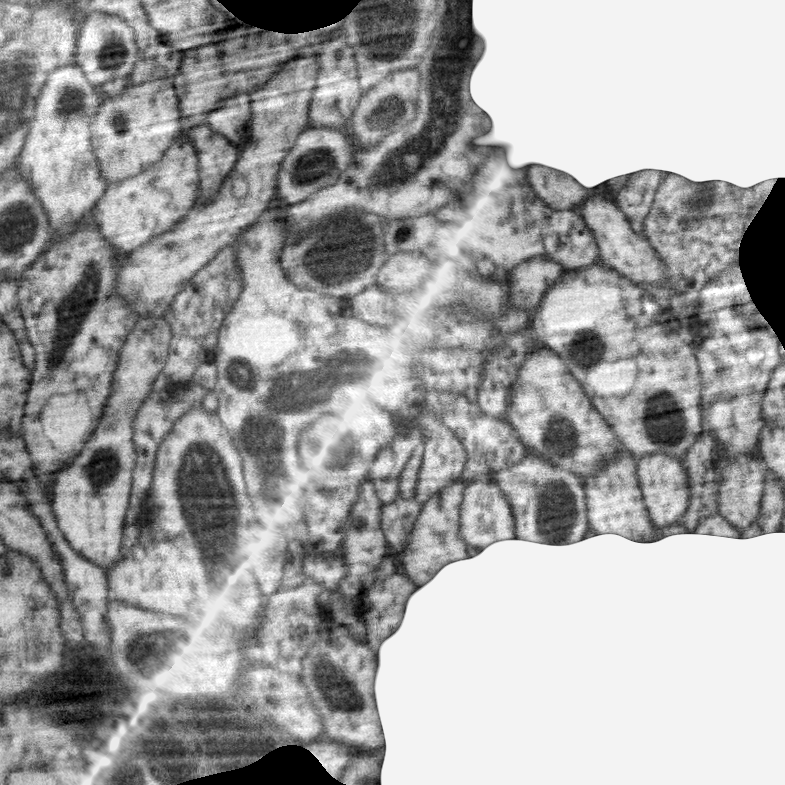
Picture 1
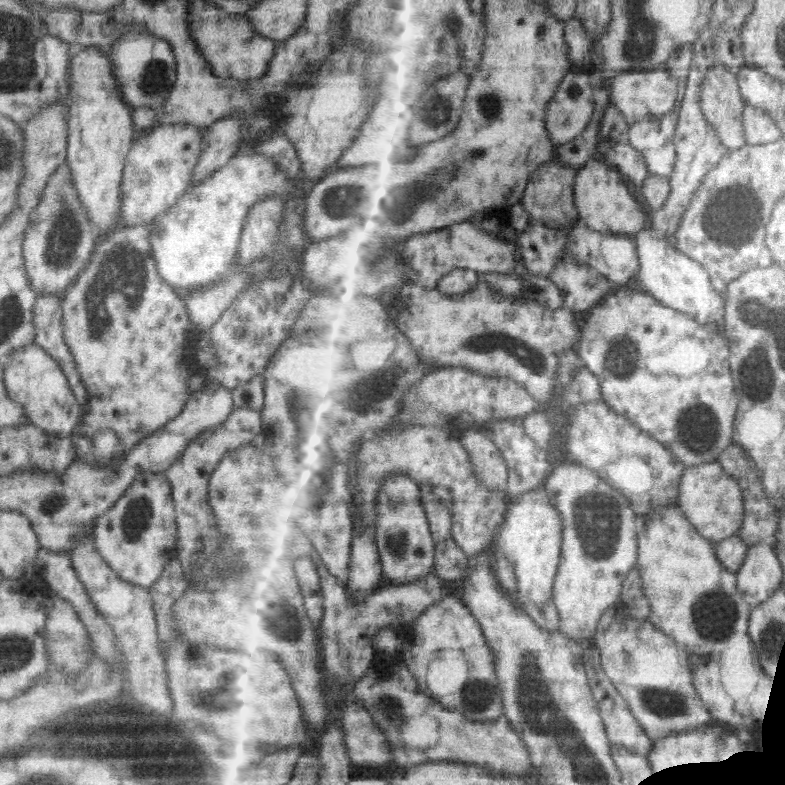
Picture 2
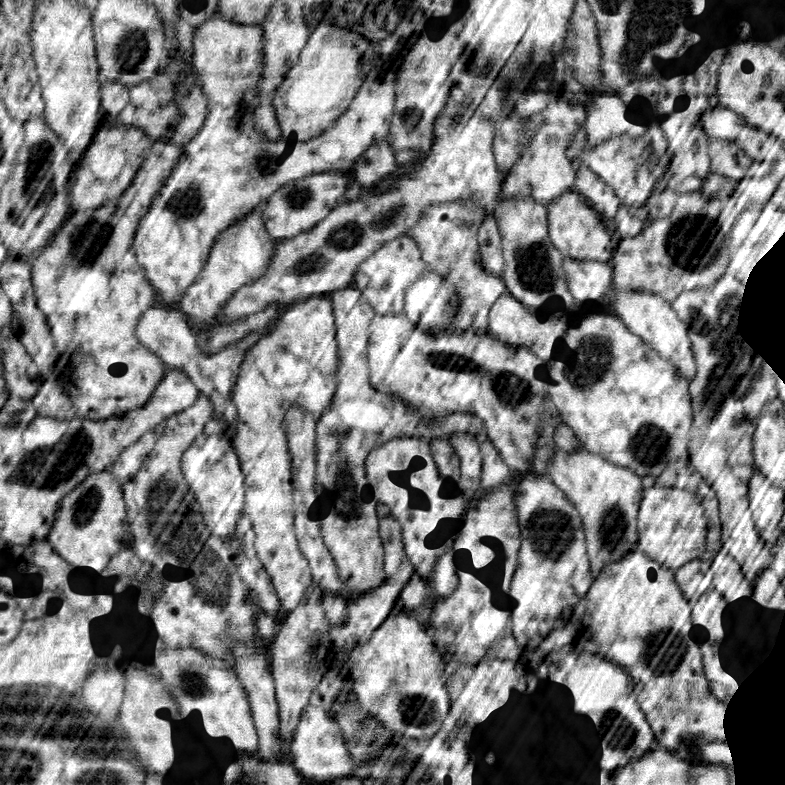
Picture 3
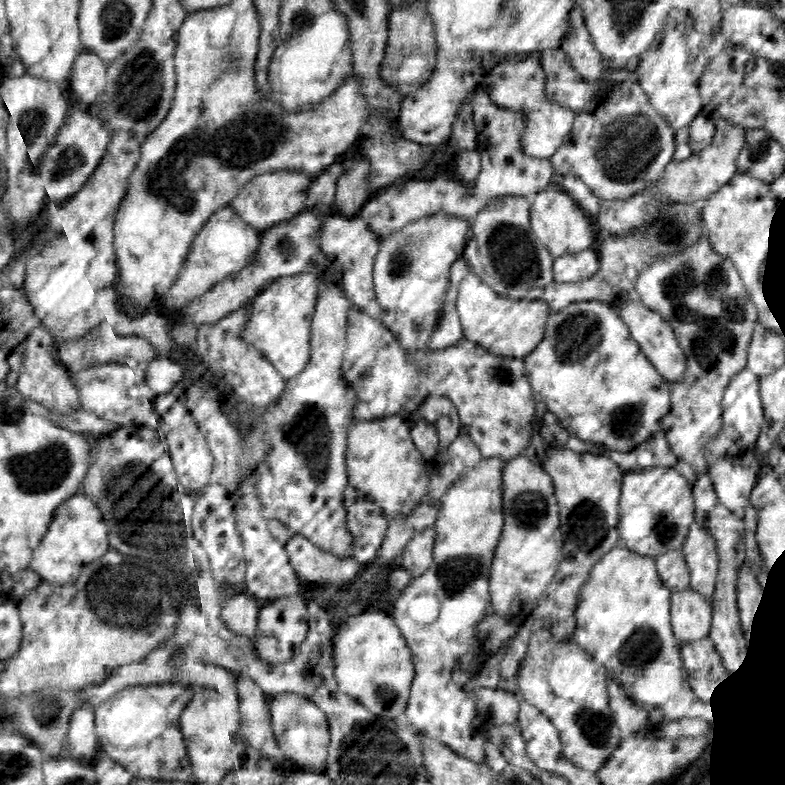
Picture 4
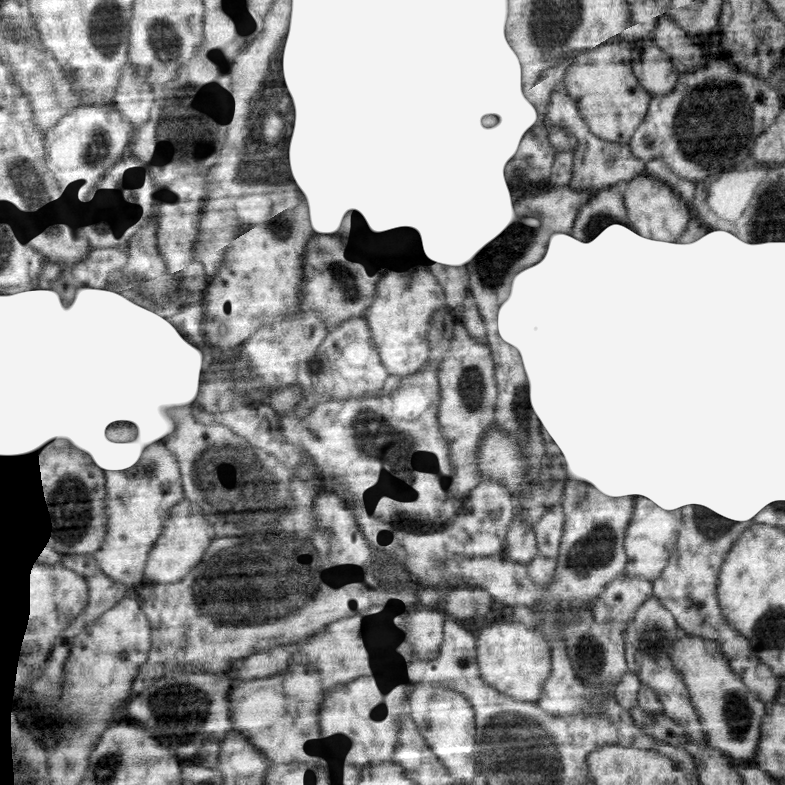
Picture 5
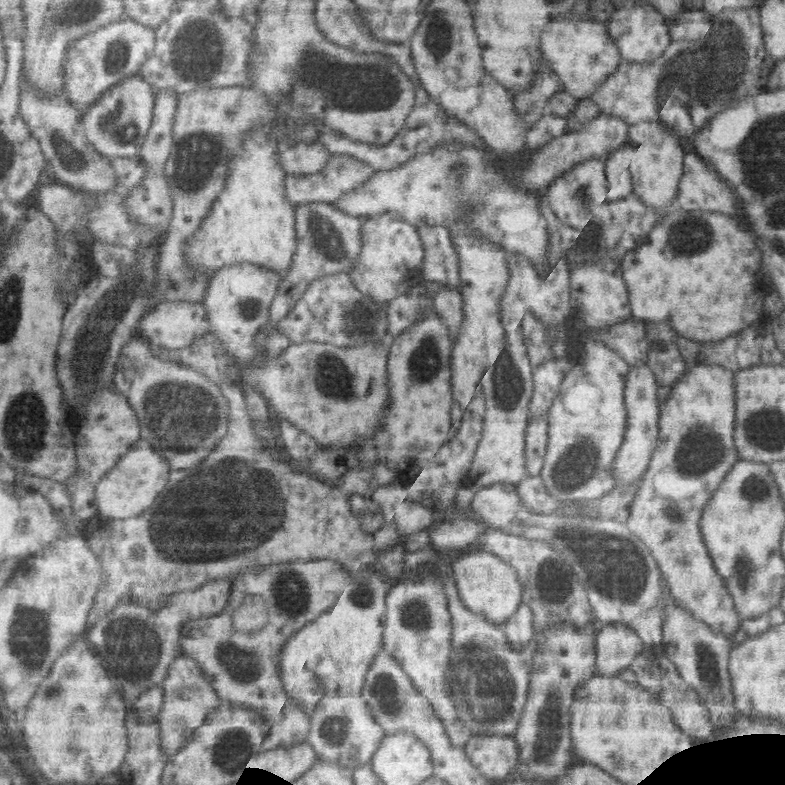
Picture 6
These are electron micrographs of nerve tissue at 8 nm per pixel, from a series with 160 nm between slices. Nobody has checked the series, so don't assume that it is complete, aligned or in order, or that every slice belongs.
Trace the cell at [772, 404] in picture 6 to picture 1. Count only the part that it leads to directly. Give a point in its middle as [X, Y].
[667, 487]

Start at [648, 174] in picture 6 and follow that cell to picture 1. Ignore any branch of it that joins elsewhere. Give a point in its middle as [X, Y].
[559, 177]

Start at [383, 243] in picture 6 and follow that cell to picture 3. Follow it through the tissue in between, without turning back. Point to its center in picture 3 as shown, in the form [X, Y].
[298, 362]

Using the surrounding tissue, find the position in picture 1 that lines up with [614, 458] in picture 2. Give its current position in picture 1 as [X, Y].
[577, 435]

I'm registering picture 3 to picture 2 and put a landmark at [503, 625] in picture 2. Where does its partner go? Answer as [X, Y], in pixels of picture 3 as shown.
[447, 646]

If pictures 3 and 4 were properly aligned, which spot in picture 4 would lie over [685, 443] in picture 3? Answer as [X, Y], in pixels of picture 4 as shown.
[657, 435]

